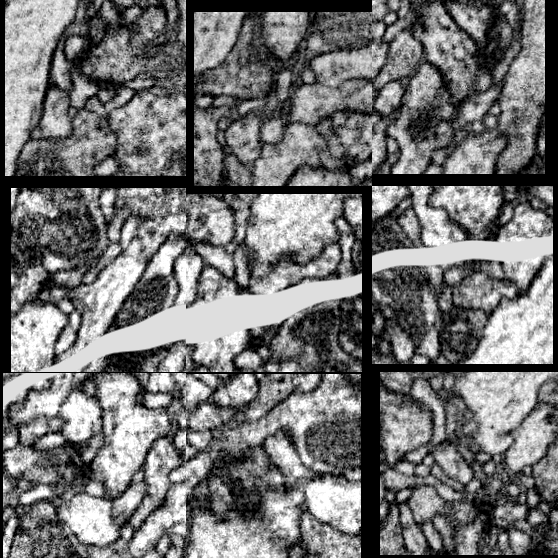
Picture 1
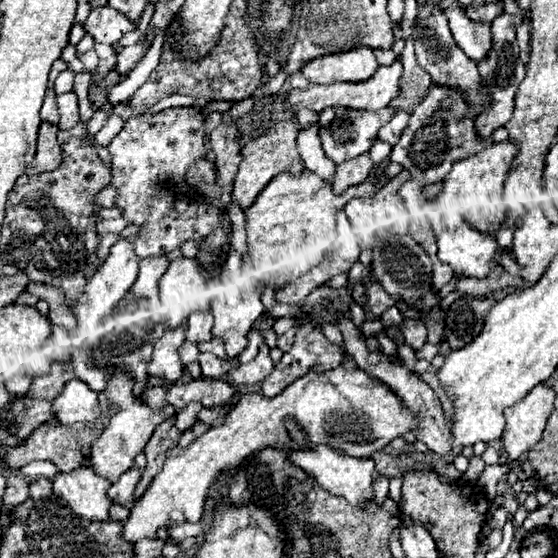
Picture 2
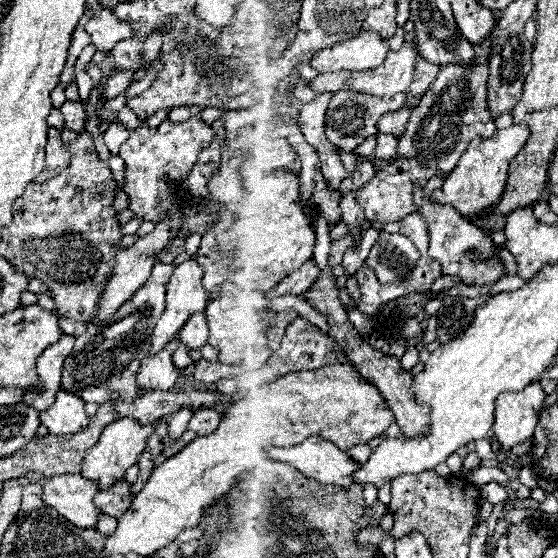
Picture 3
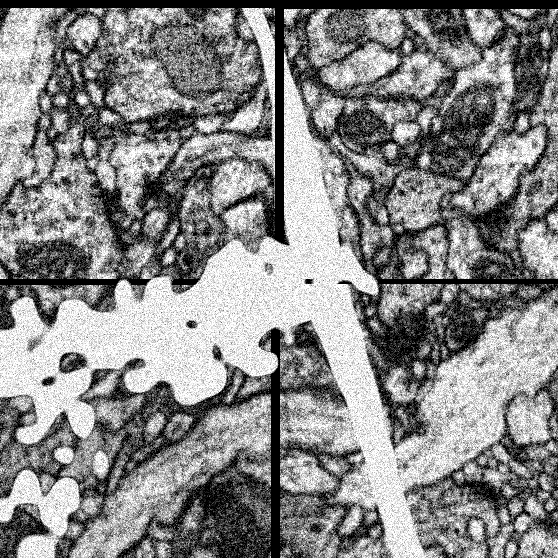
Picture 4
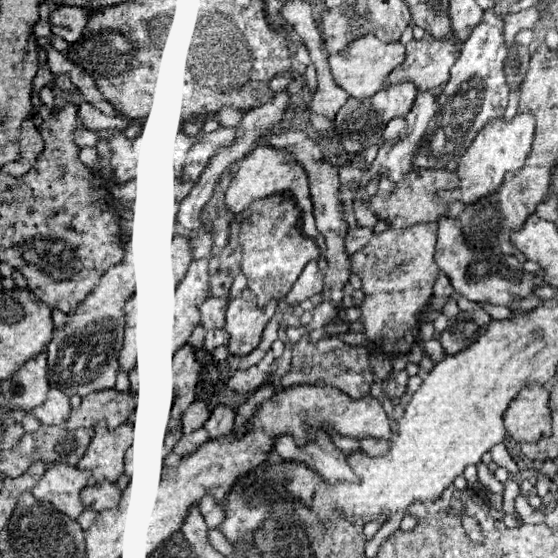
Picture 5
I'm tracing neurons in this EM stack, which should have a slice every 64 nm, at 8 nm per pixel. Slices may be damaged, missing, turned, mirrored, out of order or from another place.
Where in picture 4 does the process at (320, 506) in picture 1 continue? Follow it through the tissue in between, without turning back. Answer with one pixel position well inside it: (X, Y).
(301, 474)

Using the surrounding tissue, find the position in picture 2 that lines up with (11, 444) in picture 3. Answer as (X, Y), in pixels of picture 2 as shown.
(19, 435)

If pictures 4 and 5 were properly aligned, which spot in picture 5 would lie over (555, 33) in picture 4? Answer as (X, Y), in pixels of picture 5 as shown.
(540, 30)

